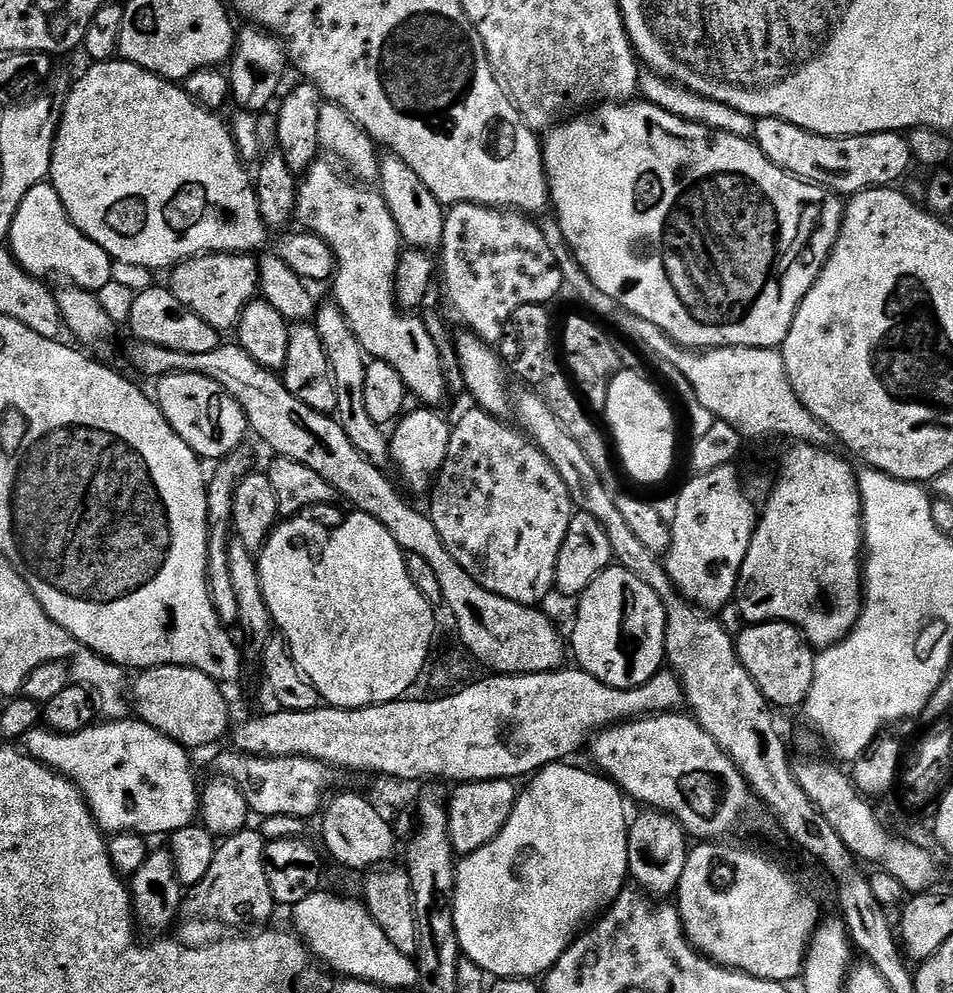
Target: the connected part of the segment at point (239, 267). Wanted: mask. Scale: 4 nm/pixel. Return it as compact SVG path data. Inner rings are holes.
M210 252L202 256L194 256L191 260L181 260L171 269L172 284L170 291L186 310L198 314L202 322L206 322L217 332L224 334L226 330L235 329L240 322L242 310L252 300L257 299L260 287L260 266L257 257L252 254L238 252Z

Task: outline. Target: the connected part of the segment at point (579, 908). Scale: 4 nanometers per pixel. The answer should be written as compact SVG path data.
M548 764L535 773L528 789L517 795L506 826L486 846L461 855L455 865L452 917L460 951L489 977L543 977L576 939L580 923L607 909L629 883L626 797L607 776L570 765Z

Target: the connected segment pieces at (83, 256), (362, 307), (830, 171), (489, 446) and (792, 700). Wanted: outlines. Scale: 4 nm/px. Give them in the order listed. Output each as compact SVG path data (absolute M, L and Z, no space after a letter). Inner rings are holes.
M48 182L34 186L34 190L30 190L26 198L22 198L22 206L18 206L14 226L8 235L8 244L13 254L16 255L13 256L15 263L19 264L29 276L48 278L51 272L57 272L60 276L69 276L77 284L75 286L77 289L95 293L99 293L100 288L106 286L106 282L114 278L112 257L106 254L106 250L102 250L102 246L86 238L86 234L82 234L78 226L74 226L74 222L69 220L66 214L66 206L62 206L62 198L58 198L58 190L54 190Z
M320 158L308 167L308 171L303 173L299 181L294 216L297 221L300 219L305 224L305 229L320 236L332 248L337 263L334 273L334 303L342 310L365 353L372 360L381 360L394 366L394 370L398 370L402 378L405 389L411 395L413 392L420 402L436 406L444 396L444 388L446 389L446 377L442 370L442 362L438 358L437 337L428 333L427 326L416 317L416 314L409 314L396 303L396 268L402 251L402 241L398 226L383 196L379 191L372 189L371 192L368 188L359 188L358 185L351 184L346 177L340 176L334 165L327 164L324 158Z
M768 116L764 119L756 120L756 135L754 143L760 147L762 154L766 154L766 158L770 162L774 162L784 172L789 172L791 176L796 176L800 180L807 180L813 184L819 184L825 189L831 190L833 188L836 192L848 192L847 194L855 194L864 191L865 188L883 188L885 186L895 185L896 180L900 180L908 172L908 167L913 167L914 161L912 158L912 151L908 145L907 135L899 132L875 132L874 134L866 134L865 136L820 136L816 132L807 132L802 130L798 125L790 123L788 120L779 120L777 116Z
M479 406L472 409L452 424L450 446L446 450L444 465L440 468L431 489L432 508L430 515L437 530L442 530L441 538L450 542L452 536L462 536L462 542L498 542L500 536L510 544L516 542L524 532L530 540L530 550L534 556L544 556L544 562L552 562L554 554L562 550L562 542L566 542L566 534L570 530L570 522L574 515L574 505L570 498L570 490L566 490L566 482L554 470L554 466L542 454L542 450L519 427L511 428L500 421L499 415L486 412Z
M772 620L769 624L753 624L745 629L741 636L735 637L734 643L750 678L754 678L769 705L777 709L799 709L810 694L817 657L807 636L796 625L784 624L780 620Z

